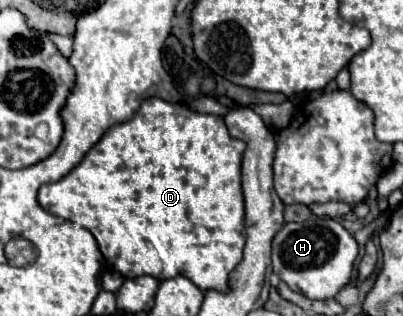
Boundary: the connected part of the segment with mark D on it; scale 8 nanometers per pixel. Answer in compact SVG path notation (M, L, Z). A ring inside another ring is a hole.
M151 97L141 103L139 113L131 121L109 127L69 175L57 183L43 185L37 201L51 215L89 229L107 263L125 279L153 275L163 281L185 275L201 291L225 291L229 273L241 261L245 245L241 193L243 151L245 143L229 135L221 117L195 113L181 103Z

